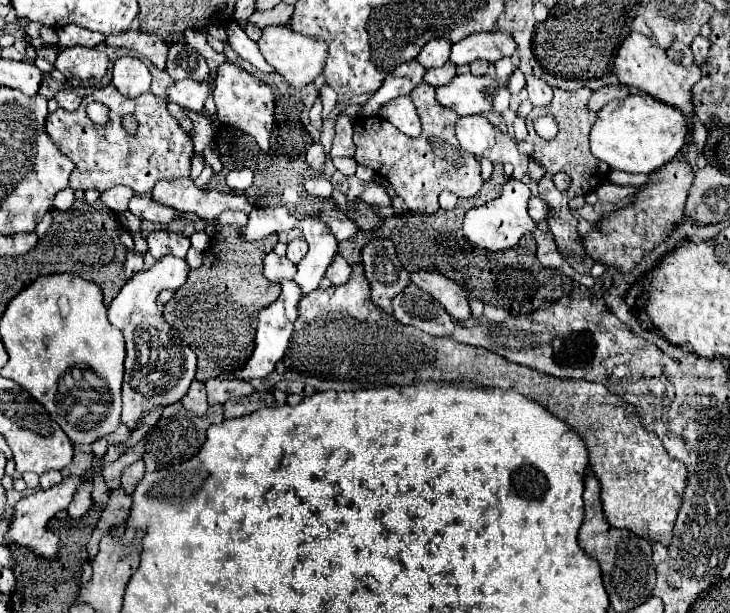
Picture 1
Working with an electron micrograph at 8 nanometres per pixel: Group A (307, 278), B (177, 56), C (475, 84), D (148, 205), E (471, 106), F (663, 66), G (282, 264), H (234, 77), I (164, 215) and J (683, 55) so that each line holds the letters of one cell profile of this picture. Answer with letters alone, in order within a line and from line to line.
A
B
C E
D I
F
G
H
J

